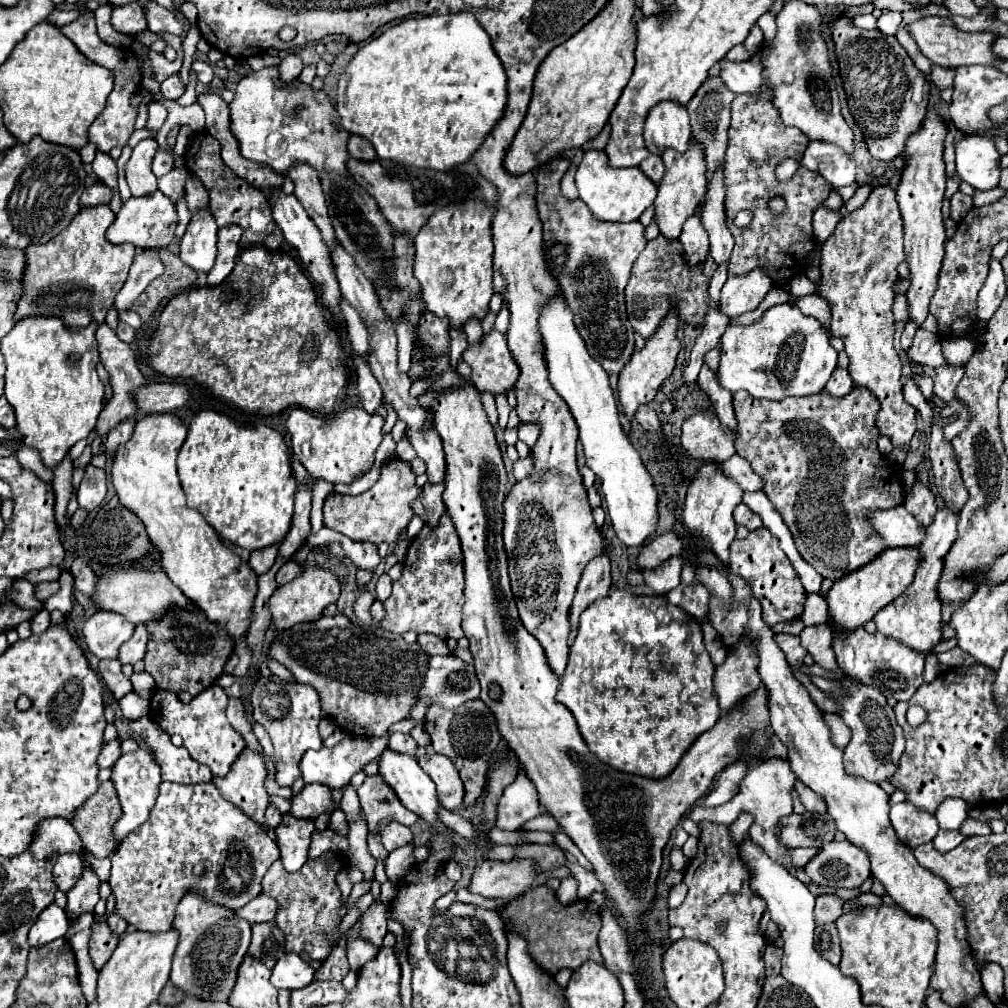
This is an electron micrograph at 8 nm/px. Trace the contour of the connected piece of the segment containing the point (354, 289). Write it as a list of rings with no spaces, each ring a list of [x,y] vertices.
[[[336,246],[336,250],[332,250],[330,254],[332,254],[342,296],[358,310],[364,322],[374,324],[380,318],[386,318],[384,310],[380,310],[378,306],[378,298],[376,298],[372,282],[368,282],[368,278],[360,274],[360,268],[352,262],[350,254],[342,246]]]

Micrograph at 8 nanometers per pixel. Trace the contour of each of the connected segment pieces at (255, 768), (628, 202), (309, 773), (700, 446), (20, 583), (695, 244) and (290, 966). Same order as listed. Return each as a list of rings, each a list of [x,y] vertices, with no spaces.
[[[244,748],[244,752],[232,764],[232,770],[224,778],[214,778],[212,782],[224,800],[244,810],[244,814],[250,814],[256,824],[264,824],[264,812],[268,808],[264,780],[266,766],[262,756]]]
[[[584,152],[582,164],[576,170],[576,186],[580,192],[580,198],[590,208],[592,216],[600,222],[634,222],[640,218],[640,214],[652,206],[656,198],[656,184],[650,182],[640,168],[620,168],[610,170],[608,158],[604,152]]]
[[[403,720],[399,723],[394,724],[388,734],[384,738],[352,738],[352,736],[346,736],[340,744],[332,746],[332,748],[326,748],[322,746],[320,750],[308,750],[300,762],[300,770],[302,770],[302,778],[306,784],[324,784],[328,788],[344,788],[350,778],[364,770],[366,764],[370,764],[376,756],[380,756],[380,752],[388,746],[388,739],[390,734],[394,732],[402,732],[404,734],[410,734],[412,728],[416,727],[418,724],[413,720]]]
[[[712,410],[686,418],[682,426],[682,446],[692,458],[702,462],[724,462],[736,454],[734,434]]]
[[[16,580],[14,586],[12,586],[10,598],[20,608],[28,608],[28,610],[42,610],[44,608],[44,602],[40,602],[34,596],[34,584],[30,584],[28,580]]]
[[[690,216],[682,228],[680,242],[684,246],[684,262],[688,266],[704,264],[708,258],[708,234],[700,222],[700,218]]]
[[[284,954],[274,966],[270,982],[272,986],[286,988],[286,990],[304,988],[314,980],[314,972],[316,970],[298,954]]]

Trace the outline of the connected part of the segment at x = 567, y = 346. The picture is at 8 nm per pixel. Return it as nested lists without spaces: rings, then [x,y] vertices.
[[[560,292],[544,306],[540,314],[540,332],[544,338],[550,382],[576,418],[580,442],[586,454],[586,466],[602,480],[600,488],[612,518],[614,532],[626,546],[640,548],[658,528],[658,492],[654,488],[652,476],[644,468],[636,448],[630,444],[618,422],[616,398],[610,388],[608,374],[588,354],[584,340],[574,326],[572,310]]]

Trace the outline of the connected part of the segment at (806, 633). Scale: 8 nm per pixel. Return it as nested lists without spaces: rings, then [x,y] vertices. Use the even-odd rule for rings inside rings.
[[[828,624],[806,626],[800,634],[802,646],[808,654],[812,654],[814,662],[826,670],[832,670],[834,679],[842,680],[845,674],[836,664],[836,656],[832,654],[832,630]]]

